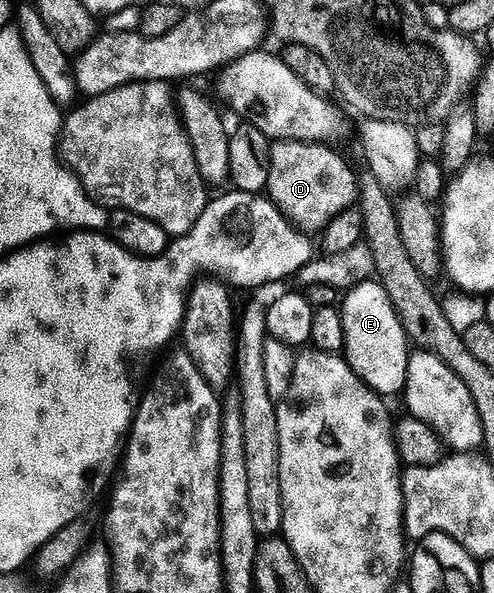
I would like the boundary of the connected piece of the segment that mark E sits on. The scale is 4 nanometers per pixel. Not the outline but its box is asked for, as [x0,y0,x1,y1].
[340,278,413,397]

